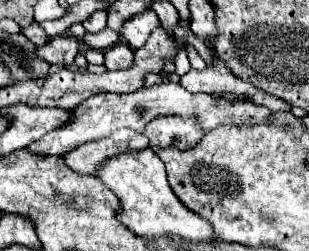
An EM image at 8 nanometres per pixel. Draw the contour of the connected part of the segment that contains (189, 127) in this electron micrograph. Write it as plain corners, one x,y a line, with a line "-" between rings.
157,117
145,127
145,135
149,137
151,145
157,145
157,147
189,149
197,145
203,137
203,131
197,125
199,123
193,119

